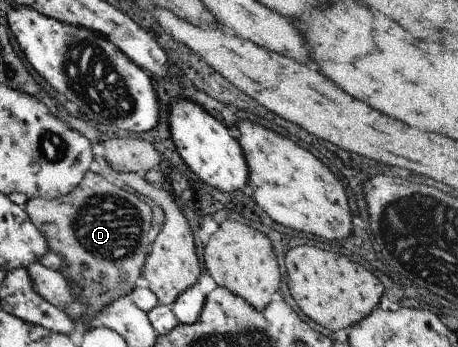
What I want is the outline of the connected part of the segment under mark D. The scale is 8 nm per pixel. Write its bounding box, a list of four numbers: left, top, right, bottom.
[24,170,151,329]

